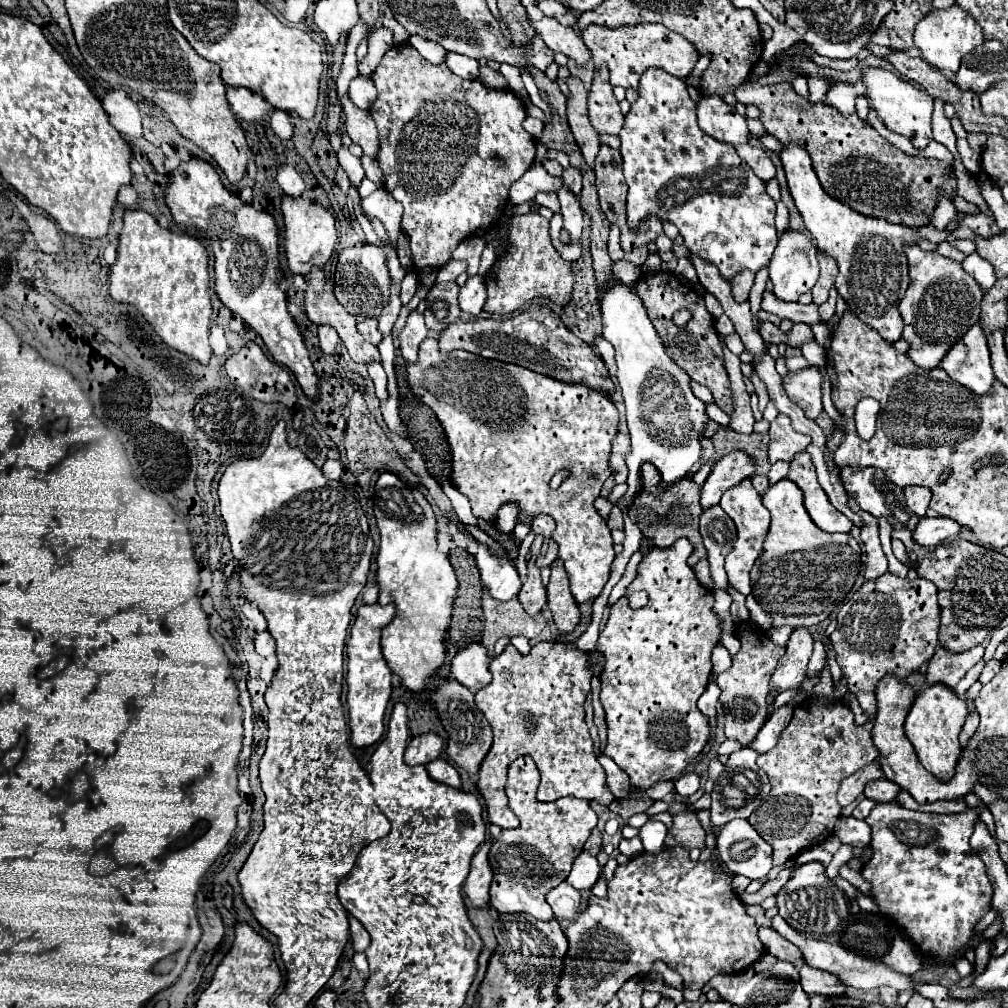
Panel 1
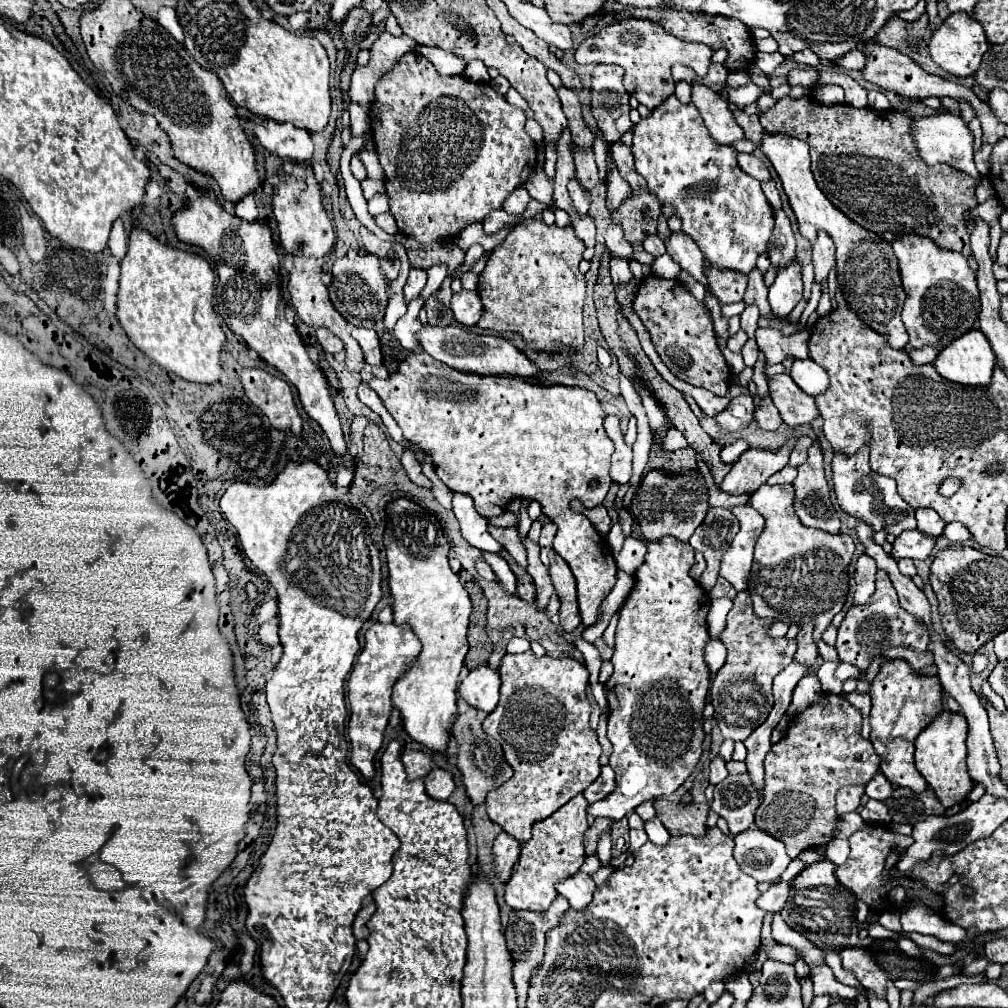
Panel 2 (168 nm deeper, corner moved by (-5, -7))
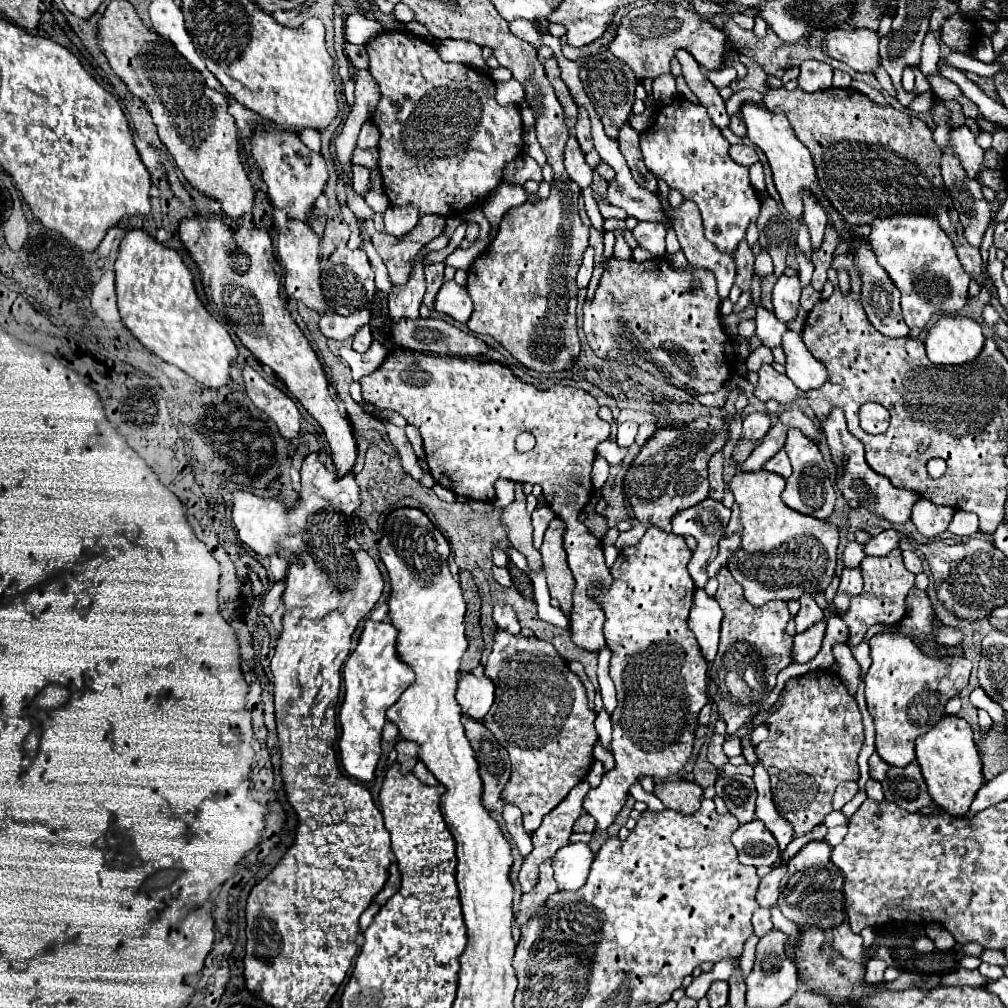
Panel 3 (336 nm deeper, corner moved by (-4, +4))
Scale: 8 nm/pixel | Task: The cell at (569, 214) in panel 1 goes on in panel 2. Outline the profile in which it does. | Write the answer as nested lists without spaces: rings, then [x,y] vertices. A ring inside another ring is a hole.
[[[575,178],[569,182],[567,188],[569,188],[569,196],[571,196],[571,202],[573,202],[577,214],[585,216],[587,208],[589,208],[589,196],[587,196],[587,192],[579,186],[579,182]]]

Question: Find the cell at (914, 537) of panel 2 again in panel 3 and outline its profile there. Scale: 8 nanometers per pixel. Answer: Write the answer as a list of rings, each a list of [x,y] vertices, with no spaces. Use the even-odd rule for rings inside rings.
[[[894,529],[882,531],[880,535],[876,535],[876,537],[872,537],[870,541],[864,543],[864,553],[866,555],[874,555],[874,557],[888,555],[890,549],[900,545],[900,539],[902,539],[902,535],[898,531],[894,531]]]

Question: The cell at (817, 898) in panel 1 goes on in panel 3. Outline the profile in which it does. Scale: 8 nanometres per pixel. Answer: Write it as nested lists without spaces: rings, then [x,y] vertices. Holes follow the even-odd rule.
[[[812,841],[806,847],[802,847],[788,863],[788,873],[780,881],[780,899],[778,907],[780,911],[794,923],[816,923],[824,931],[830,931],[838,923],[846,921],[844,913],[844,891],[842,883],[844,877],[840,869],[830,861],[830,851],[832,847],[826,841]]]

